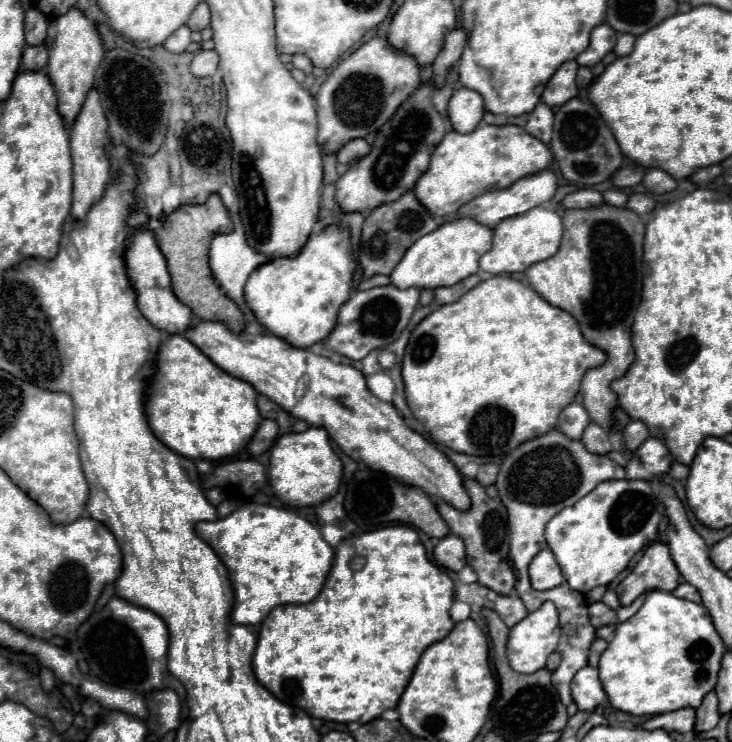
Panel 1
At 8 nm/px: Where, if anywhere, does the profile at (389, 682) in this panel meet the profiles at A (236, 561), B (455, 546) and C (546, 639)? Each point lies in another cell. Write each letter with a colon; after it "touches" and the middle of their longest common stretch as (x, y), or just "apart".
A: touches (310, 600)
B: touches (439, 565)
C: apart

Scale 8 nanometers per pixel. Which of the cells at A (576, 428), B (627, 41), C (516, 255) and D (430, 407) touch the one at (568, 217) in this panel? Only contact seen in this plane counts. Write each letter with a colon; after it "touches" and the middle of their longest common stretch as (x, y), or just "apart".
A: touches (587, 412)
B: apart
C: touches (558, 248)
D: touches (579, 329)

